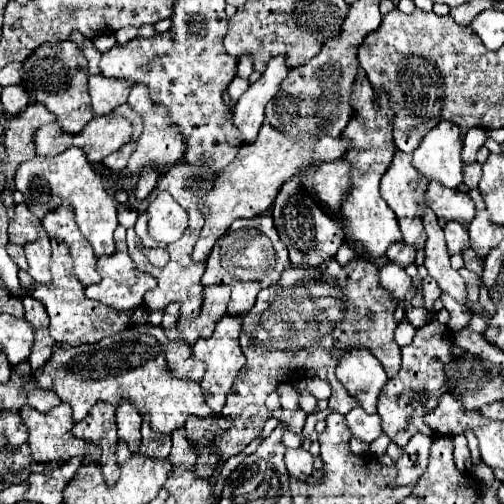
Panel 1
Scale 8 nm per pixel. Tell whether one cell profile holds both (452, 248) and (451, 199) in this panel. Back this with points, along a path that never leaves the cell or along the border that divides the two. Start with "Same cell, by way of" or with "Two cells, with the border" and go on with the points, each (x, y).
Two cells, with the border (442, 226), (445, 226), (448, 222), (456, 221), (462, 224), (462, 226), (466, 230), (468, 230)

